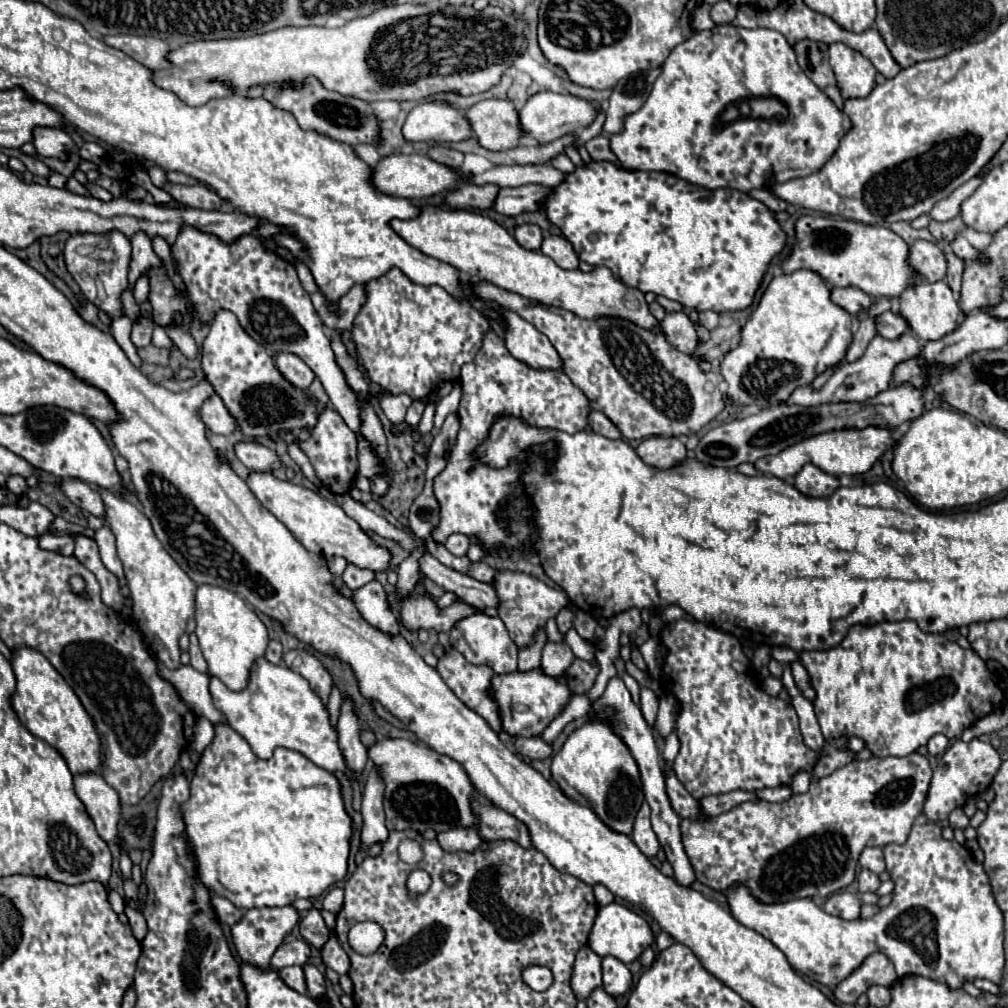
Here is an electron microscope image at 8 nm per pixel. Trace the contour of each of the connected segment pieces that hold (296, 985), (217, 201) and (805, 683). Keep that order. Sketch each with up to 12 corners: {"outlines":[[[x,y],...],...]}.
{"outlines":[[[283,967],[281,977],[297,993],[307,991],[303,967]],[[207,185],[163,189],[185,207],[223,209],[227,205]],[[789,663],[797,687],[811,701],[815,697],[805,667]]]}

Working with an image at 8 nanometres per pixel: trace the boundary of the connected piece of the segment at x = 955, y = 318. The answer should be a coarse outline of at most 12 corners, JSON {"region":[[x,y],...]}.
{"region":[[945,281],[901,293],[901,315],[923,341],[953,333],[965,317]]}

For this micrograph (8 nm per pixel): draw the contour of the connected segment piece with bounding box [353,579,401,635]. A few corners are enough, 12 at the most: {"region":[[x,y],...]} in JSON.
{"region":[[379,581],[353,591],[369,625],[399,635],[395,613]]}

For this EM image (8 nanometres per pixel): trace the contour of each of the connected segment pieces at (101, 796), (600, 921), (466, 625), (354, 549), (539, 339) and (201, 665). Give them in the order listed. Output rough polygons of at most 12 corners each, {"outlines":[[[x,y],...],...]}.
{"outlines":[[[97,773],[75,775],[97,833],[121,845],[121,801]],[[599,907],[589,947],[629,965],[653,943],[641,915]],[[475,613],[451,645],[497,675],[517,671],[517,645],[503,621]],[[253,473],[247,485],[313,557],[373,573],[393,553],[337,503]],[[509,309],[505,345],[539,371],[563,371],[543,333]],[[191,633],[191,667],[207,673],[197,635]]]}

